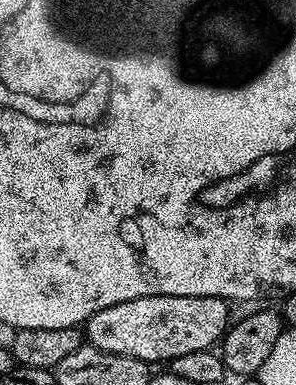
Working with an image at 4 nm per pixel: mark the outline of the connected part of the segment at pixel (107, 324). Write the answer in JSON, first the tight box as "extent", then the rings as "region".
{"extent":[83,296,231,366],"region":[[[148,296],[147,298],[131,298],[131,302],[119,302],[119,306],[107,306],[107,310],[99,310],[95,314],[91,314],[91,318],[85,321],[83,325],[83,336],[87,343],[99,350],[107,350],[107,354],[127,354],[131,358],[144,360],[150,366],[156,366],[160,360],[168,362],[179,358],[179,354],[192,354],[194,350],[212,349],[231,327],[229,308],[231,308],[230,301],[223,299],[221,296]]]}

